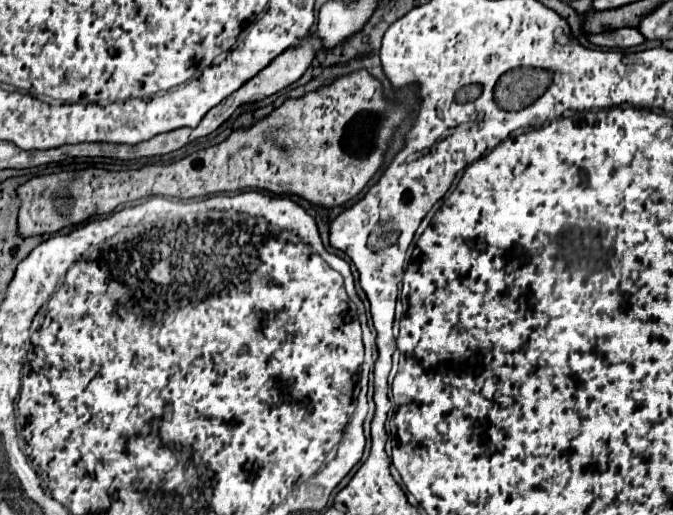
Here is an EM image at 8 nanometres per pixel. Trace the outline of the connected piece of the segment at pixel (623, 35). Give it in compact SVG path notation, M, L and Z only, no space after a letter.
M616 28L612 32L602 32L602 34L592 34L590 42L596 46L606 46L606 48L628 48L628 46L638 46L646 38L638 32L638 28Z

